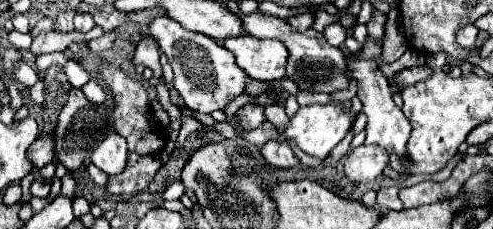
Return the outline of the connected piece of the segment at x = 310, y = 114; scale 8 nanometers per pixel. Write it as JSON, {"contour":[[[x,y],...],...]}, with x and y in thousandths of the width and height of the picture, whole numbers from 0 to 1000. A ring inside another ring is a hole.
{"contour":[[[724,415],[712,441],[714,472],[710,480],[698,480],[690,454],[677,454],[677,445],[665,445],[665,454],[629,454],[629,463],[604,472],[604,489],[588,515],[588,533],[584,533],[580,568],[576,568],[580,603],[600,611],[604,646],[617,655],[629,681],[661,690],[669,672],[669,655],[706,585],[706,568],[714,559],[722,507],[734,485],[734,450]]]}

